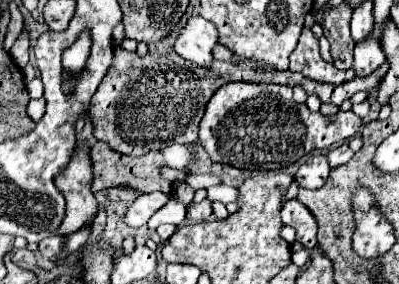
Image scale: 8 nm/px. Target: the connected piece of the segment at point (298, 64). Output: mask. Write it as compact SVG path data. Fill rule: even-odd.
M305 28L301 32L299 44L291 54L291 64L289 70L301 72L303 76L317 80L317 82L327 82L327 84L339 85L341 82L353 80L357 74L355 70L337 70L333 62L325 62L319 54L319 40L311 32L311 28Z

